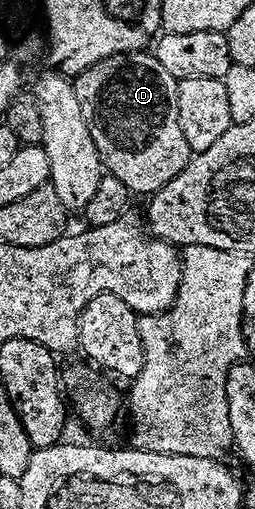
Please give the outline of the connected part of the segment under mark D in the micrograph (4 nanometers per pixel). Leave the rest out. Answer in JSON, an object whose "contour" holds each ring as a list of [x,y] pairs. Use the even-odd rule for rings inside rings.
{"contour":[[[125,52],[123,56],[110,56],[92,65],[88,70],[79,72],[73,77],[74,93],[80,101],[80,114],[88,126],[88,134],[92,134],[92,142],[96,142],[98,156],[107,173],[114,175],[129,189],[131,193],[158,192],[191,160],[192,153],[184,138],[184,130],[180,130],[178,111],[176,110],[176,90],[178,81],[153,54],[141,52]]]}

